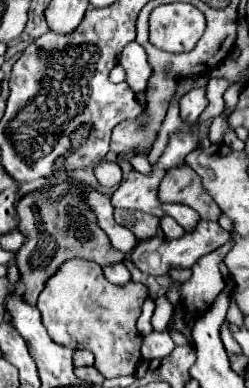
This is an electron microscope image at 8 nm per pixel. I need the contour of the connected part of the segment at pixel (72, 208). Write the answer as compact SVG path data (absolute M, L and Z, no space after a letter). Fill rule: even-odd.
M56 158L54 160L54 174L52 174L50 182L24 194L16 204L16 212L18 212L18 220L20 220L20 232L26 236L24 244L16 252L16 266L22 274L22 282L26 284L24 298L30 304L36 304L36 298L42 292L46 280L66 260L86 258L86 260L98 262L100 266L110 266L110 264L122 262L126 258L118 250L112 250L108 236L104 234L104 230L96 222L96 216L84 204L82 194L84 194L86 182L78 182L76 178L72 178L64 168L64 160L66 158ZM58 184L68 184L70 190L60 198L46 196L48 186L58 186Z

